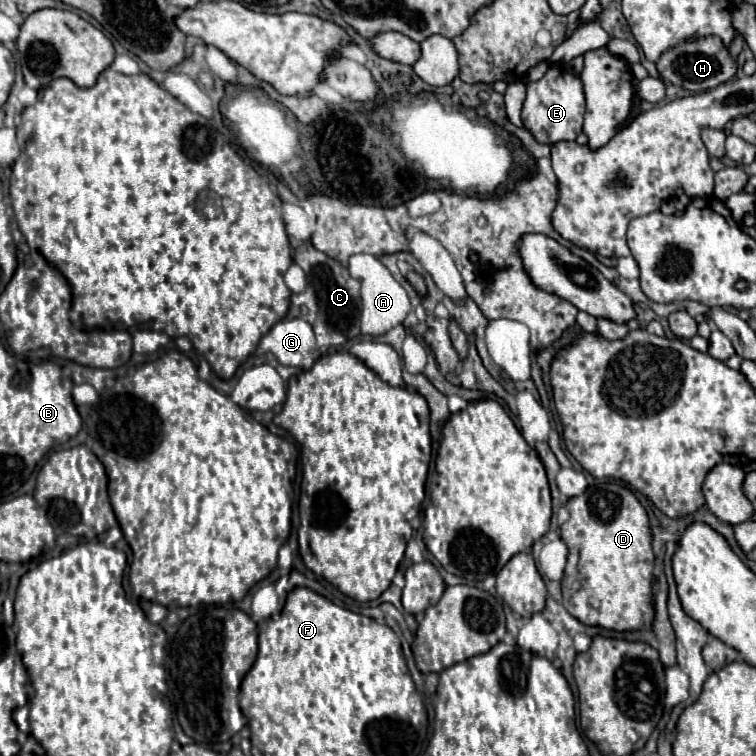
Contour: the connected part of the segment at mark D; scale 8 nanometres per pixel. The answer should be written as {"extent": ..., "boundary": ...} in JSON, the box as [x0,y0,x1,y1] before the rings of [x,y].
{"extent":[560,483,654,631],"boundary":[[[600,483],[588,487],[582,495],[568,499],[568,521],[560,527],[562,541],[568,545],[568,565],[562,579],[564,607],[584,625],[598,625],[614,631],[634,631],[648,627],[654,619],[652,607],[652,531],[648,515],[634,493],[618,483]]]}

